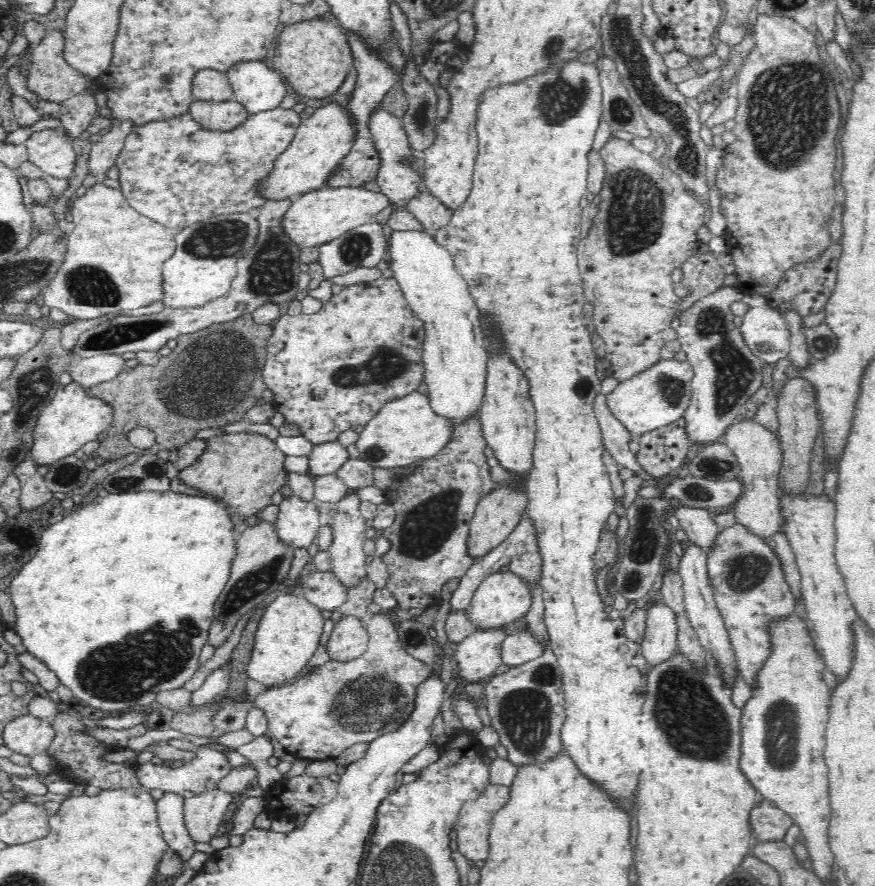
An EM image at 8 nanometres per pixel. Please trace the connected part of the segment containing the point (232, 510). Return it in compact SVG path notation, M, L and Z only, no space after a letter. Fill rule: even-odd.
M244 432L222 434L208 440L209 448L190 466L178 472L178 480L184 486L196 488L206 498L216 498L228 515L235 535L243 530L246 522L256 524L258 512L270 505L270 497L287 484L284 468L286 455L266 436Z

